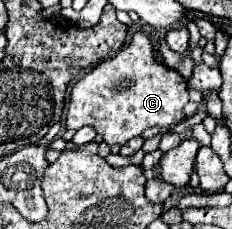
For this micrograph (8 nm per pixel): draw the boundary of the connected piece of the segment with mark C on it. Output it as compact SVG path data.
M136 32L128 46L112 54L74 84L66 114L66 128L78 130L82 126L96 126L98 136L102 136L108 146L122 146L130 138L140 136L146 128L168 128L180 124L186 118L186 102L186 80L176 70L156 62L152 40L144 32Z

